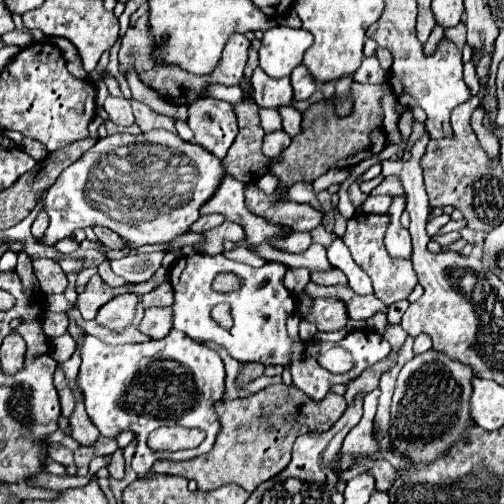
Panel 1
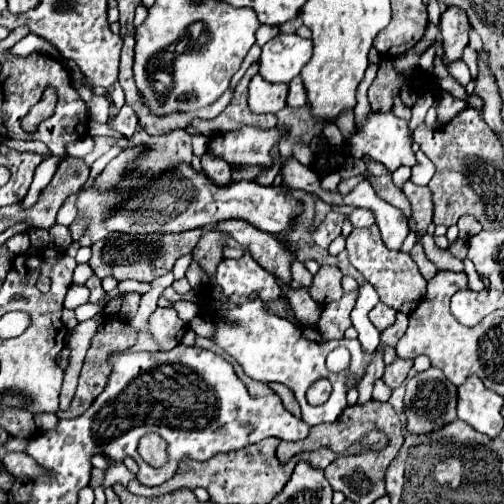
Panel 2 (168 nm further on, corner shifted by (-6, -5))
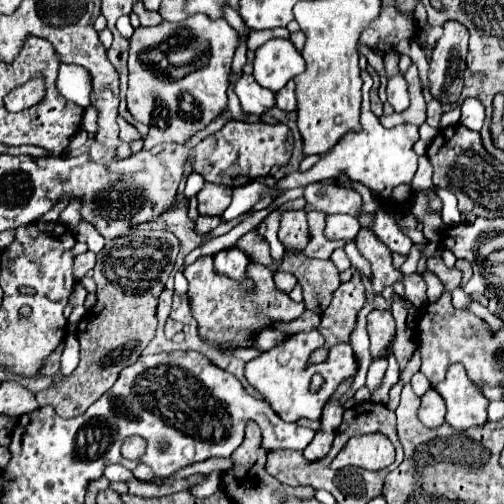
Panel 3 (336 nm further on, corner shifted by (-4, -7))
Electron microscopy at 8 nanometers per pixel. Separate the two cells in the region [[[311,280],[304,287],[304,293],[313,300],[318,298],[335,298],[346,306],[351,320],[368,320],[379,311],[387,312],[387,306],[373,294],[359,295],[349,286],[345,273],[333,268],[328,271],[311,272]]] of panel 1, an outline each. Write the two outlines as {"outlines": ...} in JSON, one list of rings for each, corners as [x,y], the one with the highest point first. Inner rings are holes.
{"outlines":[[[[333,268],[328,271],[314,271],[311,272],[311,281],[317,285],[336,286],[344,285],[349,286],[349,281],[346,279],[345,273],[340,269]]],[[[313,281],[304,287],[304,293],[313,300],[318,298],[335,298],[346,306],[348,318],[351,320],[368,320],[379,311],[387,312],[387,306],[373,294],[359,295],[350,286],[336,285],[325,286],[317,285]]]]}

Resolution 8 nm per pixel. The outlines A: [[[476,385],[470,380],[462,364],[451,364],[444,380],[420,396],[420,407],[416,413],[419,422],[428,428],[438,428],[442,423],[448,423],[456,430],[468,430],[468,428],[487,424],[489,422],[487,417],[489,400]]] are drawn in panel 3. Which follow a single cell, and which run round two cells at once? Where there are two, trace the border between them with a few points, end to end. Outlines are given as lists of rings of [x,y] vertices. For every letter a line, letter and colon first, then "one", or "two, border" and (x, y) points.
A: two, border (434, 387), (443, 400), (446, 409), (445, 422)

